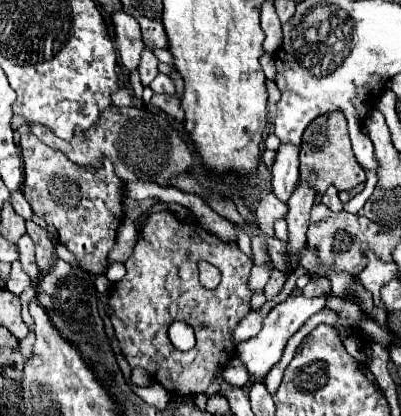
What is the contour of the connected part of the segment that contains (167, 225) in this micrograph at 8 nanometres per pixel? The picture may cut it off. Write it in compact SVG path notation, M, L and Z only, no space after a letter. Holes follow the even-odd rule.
M161 211L161 213L153 213L153 215L147 217L147 221L145 221L145 225L143 225L143 229L141 229L141 233L139 233L139 241L137 241L137 245L135 245L135 249L133 249L133 255L125 261L125 267L127 267L125 277L123 277L121 281L117 281L117 283L113 285L113 289L111 289L111 293L109 293L109 307L113 309L113 313L111 313L111 323L113 323L113 327L115 327L115 335L117 335L117 339L119 339L119 345L121 345L121 349L123 349L123 355L127 357L129 365L131 365L131 367L143 367L143 369L145 369L145 371L147 371L147 373L149 373L157 383L161 383L161 385L167 389L167 393L169 393L171 397L193 397L193 395L205 393L205 391L211 387L213 381L219 381L219 393L227 393L227 391L231 391L233 385L231 385L229 381L225 381L225 377L223 377L223 369L225 369L225 365L229 363L229 359L237 355L235 341L233 341L233 331L235 331L235 327L239 325L239 321L241 321L241 319L251 311L251 305L249 305L249 301L251 301L249 275L251 275L251 267L253 267L251 259L249 259L249 257L247 257L247 255L237 247L237 243L225 243L225 241L221 241L217 235L205 231L199 223L191 223L191 225L189 225L189 223L181 223L173 213L169 213L169 211ZM199 261L207 261L207 263L215 265L215 267L221 271L221 277L223 277L223 279L221 279L221 283L219 283L217 289L209 291L209 289L205 289L205 287L199 283L199 269L197 269L197 267L199 267ZM173 321L185 321L187 325L193 327L195 337L197 337L197 345L195 345L191 351L183 353L183 351L175 349L173 343L169 341L167 331L169 331L169 325L171 325Z

